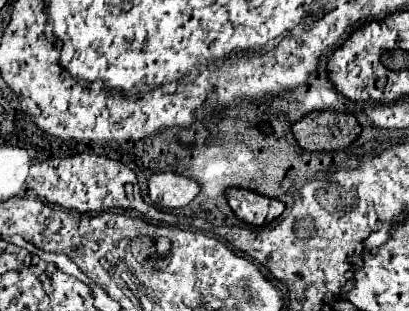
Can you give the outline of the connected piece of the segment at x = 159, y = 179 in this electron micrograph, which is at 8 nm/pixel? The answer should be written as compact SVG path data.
M158 172L148 182L150 200L156 206L182 208L190 204L198 196L198 192L200 192L198 182L174 172Z

